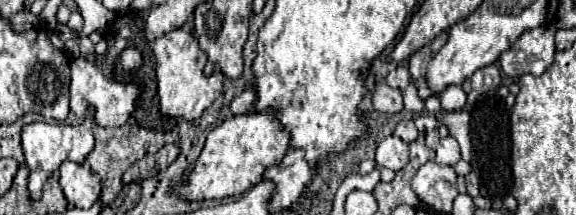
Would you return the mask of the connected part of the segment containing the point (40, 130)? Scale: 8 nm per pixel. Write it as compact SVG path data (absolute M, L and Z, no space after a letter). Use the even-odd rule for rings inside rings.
M86 115L84 123L76 123L76 125L48 125L48 123L24 125L24 129L22 129L22 149L24 149L24 155L26 155L26 167L30 169L28 191L30 191L32 199L40 199L44 181L54 171L58 171L60 165L66 159L74 159L76 163L82 163L86 159L86 155L94 147L92 127L94 127L94 117L92 115Z

